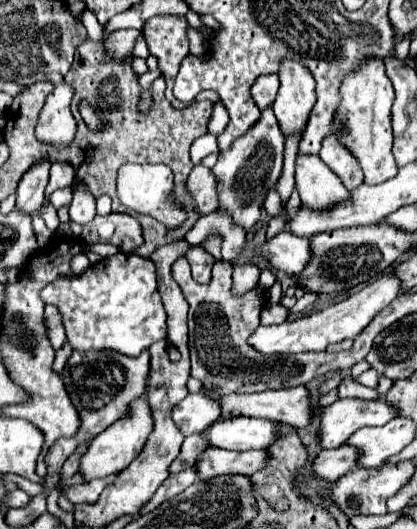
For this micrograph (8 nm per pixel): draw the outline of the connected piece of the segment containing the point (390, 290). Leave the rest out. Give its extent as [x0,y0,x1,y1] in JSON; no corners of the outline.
[249,274,399,354]

